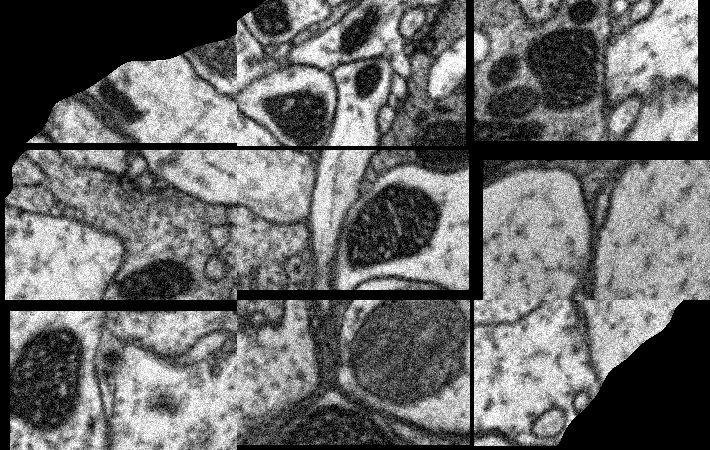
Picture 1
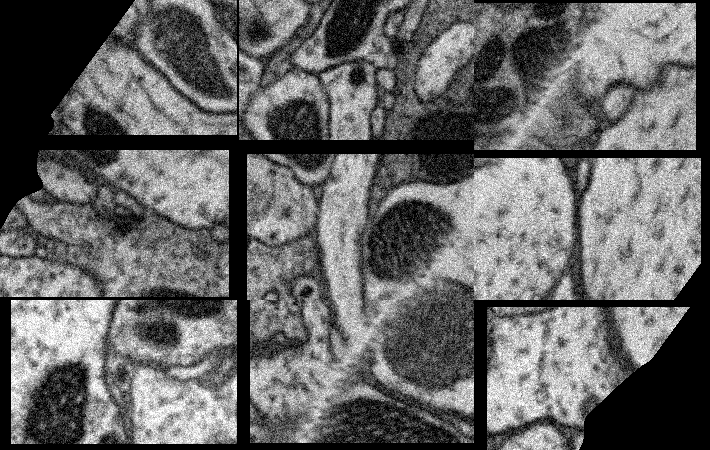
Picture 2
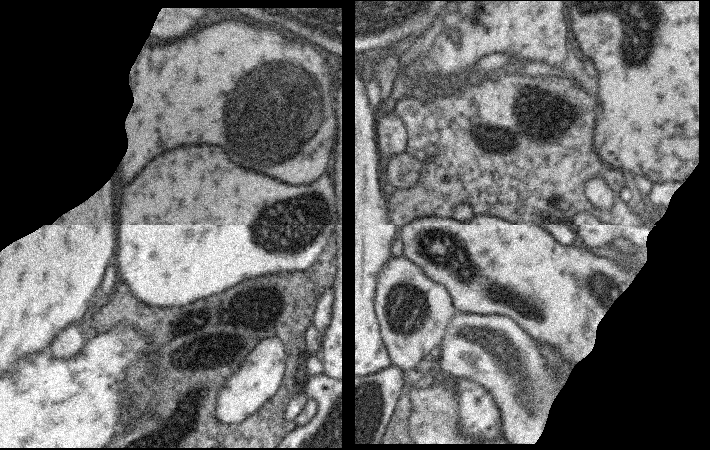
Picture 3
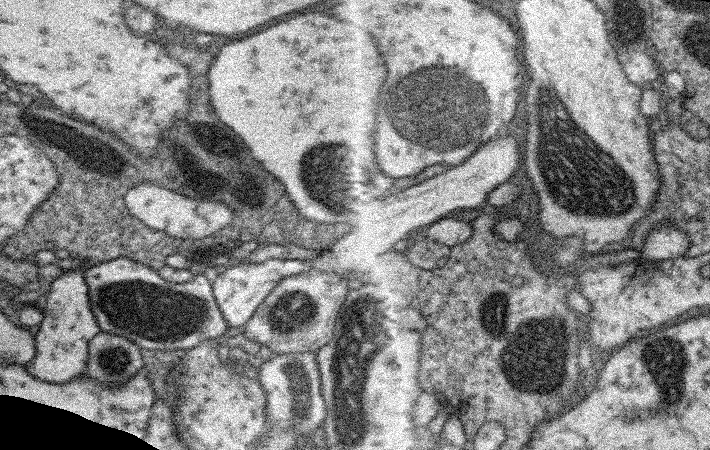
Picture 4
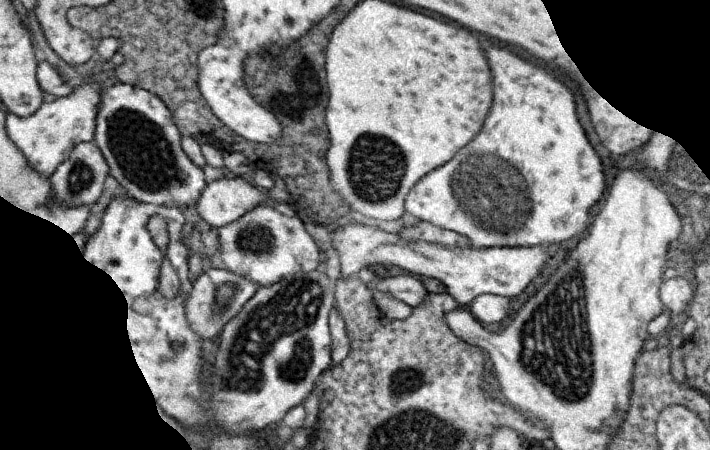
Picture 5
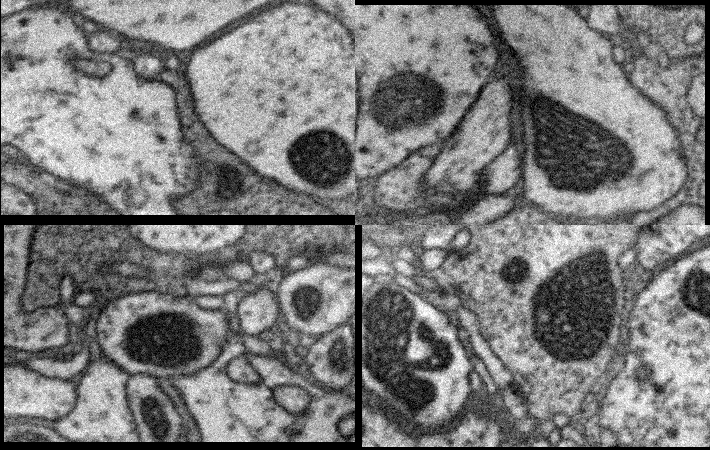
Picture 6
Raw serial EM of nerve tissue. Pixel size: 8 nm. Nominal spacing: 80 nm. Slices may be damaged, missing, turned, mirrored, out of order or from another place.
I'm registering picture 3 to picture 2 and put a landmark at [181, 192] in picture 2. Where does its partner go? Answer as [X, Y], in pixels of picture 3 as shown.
[514, 248]

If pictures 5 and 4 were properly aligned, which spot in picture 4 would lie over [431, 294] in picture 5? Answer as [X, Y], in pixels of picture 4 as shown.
[457, 223]

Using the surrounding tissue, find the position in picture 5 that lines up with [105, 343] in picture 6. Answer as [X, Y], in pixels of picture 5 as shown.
[100, 103]

